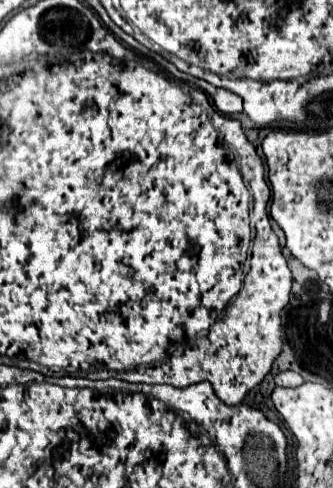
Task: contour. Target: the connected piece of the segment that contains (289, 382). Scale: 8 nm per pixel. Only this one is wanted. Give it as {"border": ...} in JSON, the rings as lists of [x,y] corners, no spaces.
{"border":[[[280,371],[280,373],[274,377],[274,381],[276,381],[276,385],[280,385],[280,387],[298,387],[298,385],[304,383],[304,379],[302,379],[298,373],[294,373],[294,371]]]}

